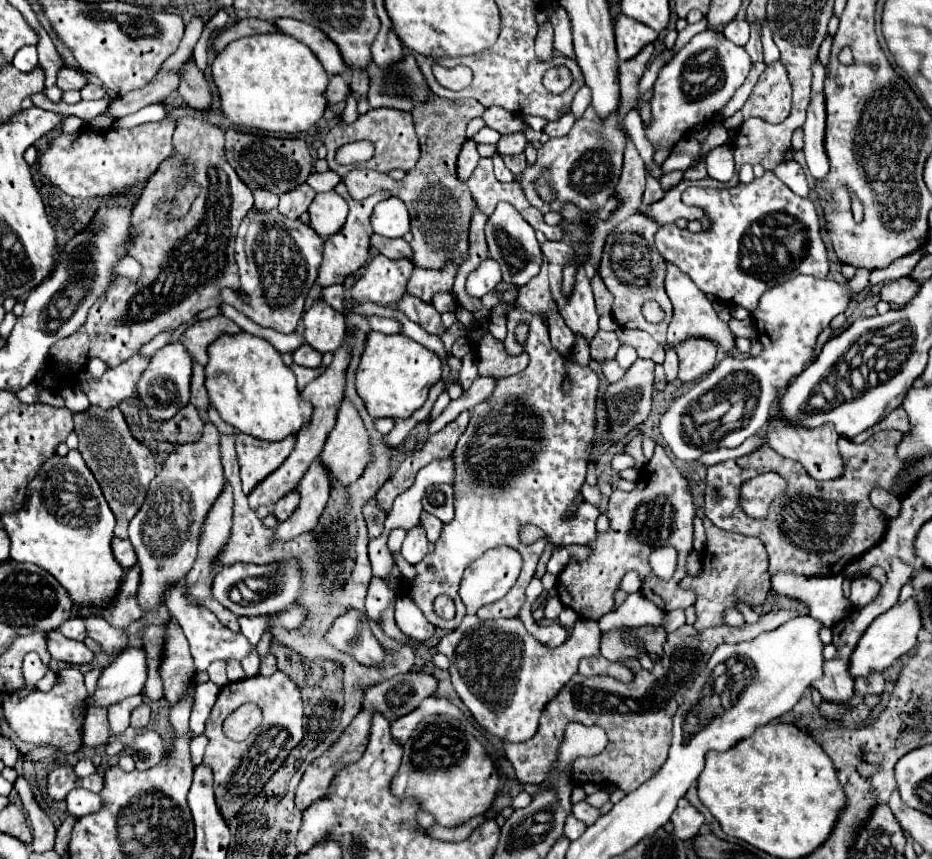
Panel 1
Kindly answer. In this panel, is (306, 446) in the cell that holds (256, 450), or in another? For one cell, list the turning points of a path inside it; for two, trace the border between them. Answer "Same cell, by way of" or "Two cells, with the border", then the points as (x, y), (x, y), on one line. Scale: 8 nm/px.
Two cells, with the border (252, 490), (257, 483), (260, 483), (273, 471), (276, 471), (285, 462), (285, 459), (289, 457), (297, 444), (296, 434)

